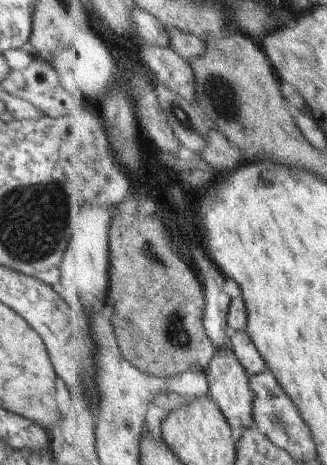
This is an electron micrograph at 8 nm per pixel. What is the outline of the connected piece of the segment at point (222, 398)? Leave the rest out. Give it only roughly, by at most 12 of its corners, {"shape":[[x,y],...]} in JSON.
{"shape":[[230,347],[206,371],[235,437],[255,426],[254,391]]}

